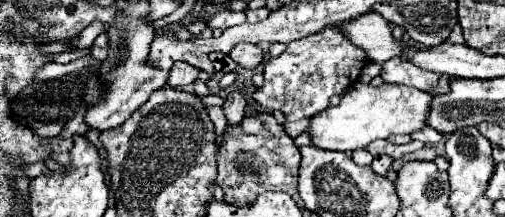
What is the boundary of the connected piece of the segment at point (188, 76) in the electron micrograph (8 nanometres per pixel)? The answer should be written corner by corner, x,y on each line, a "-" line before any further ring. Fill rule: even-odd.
179,61
179,63
175,63
173,69
169,71
167,85
171,85
171,87
185,87
185,85
193,83
193,81
197,79
197,75
199,75
199,69
197,69
197,67

